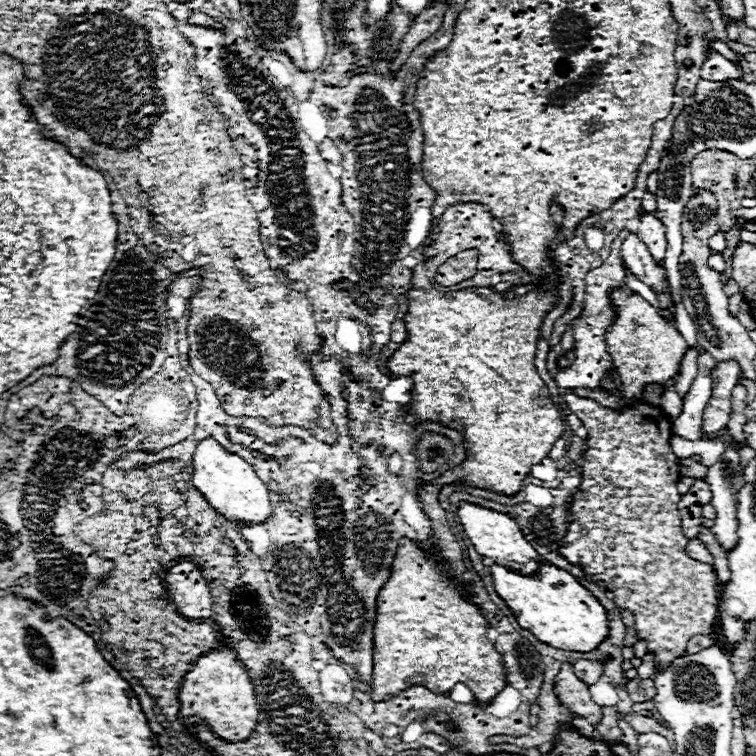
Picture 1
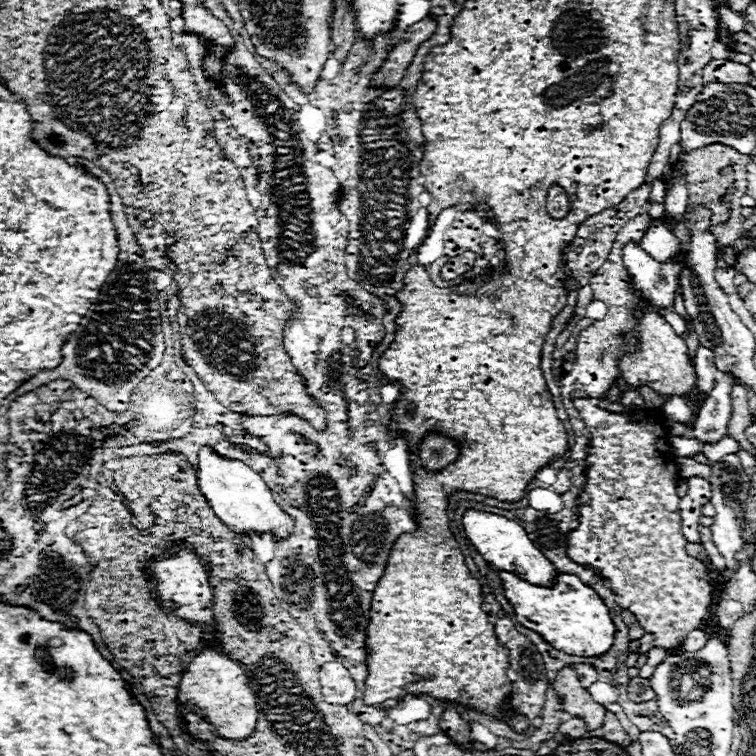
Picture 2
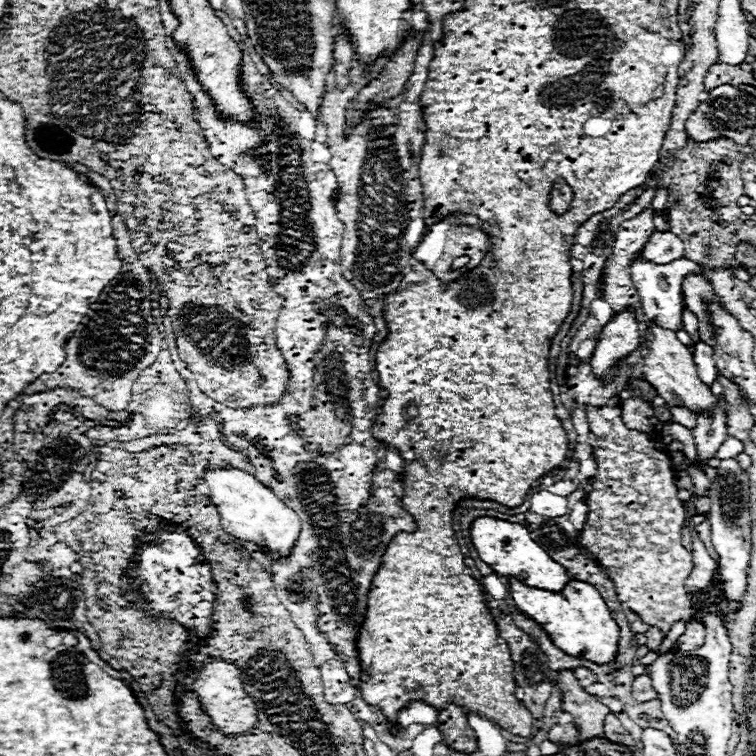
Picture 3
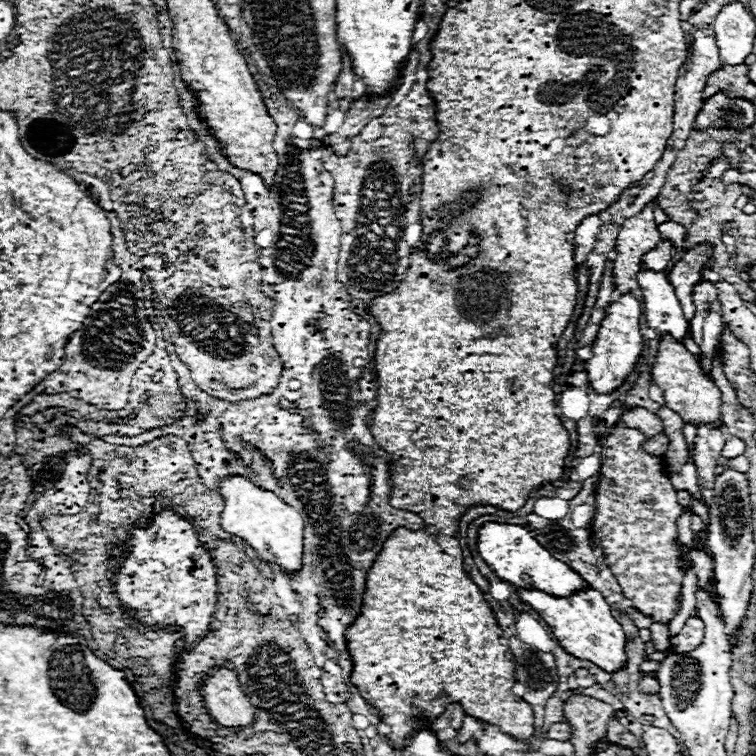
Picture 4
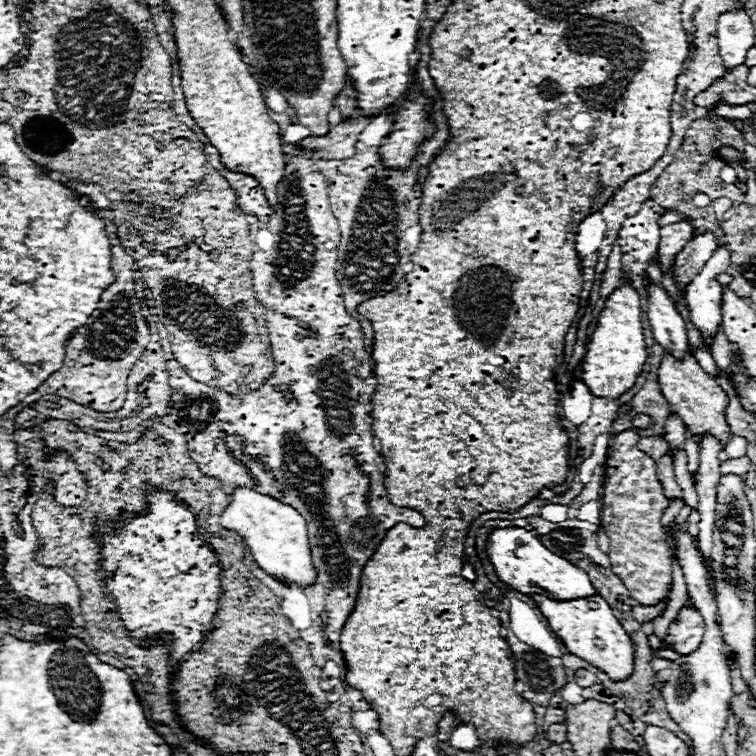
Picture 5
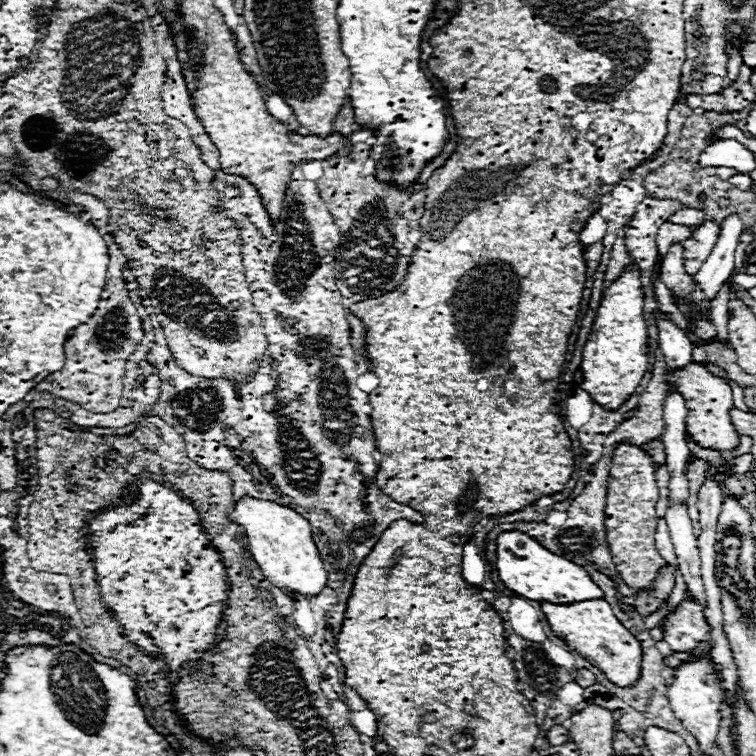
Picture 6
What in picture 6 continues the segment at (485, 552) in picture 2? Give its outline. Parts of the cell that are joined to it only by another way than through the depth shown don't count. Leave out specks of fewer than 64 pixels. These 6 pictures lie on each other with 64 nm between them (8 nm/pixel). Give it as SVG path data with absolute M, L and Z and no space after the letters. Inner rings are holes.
M502 532L498 536L496 568L504 586L520 598L550 604L574 604L580 600L604 598L600 586L588 576L588 572L582 566L566 560L564 556L552 554L540 542L522 532Z

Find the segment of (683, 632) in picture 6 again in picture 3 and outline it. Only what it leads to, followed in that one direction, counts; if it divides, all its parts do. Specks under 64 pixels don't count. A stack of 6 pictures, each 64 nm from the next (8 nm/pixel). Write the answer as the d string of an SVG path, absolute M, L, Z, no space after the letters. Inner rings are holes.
M698 620L688 622L686 632L676 640L676 648L682 650L682 652L696 650L696 648L700 648L702 644L704 644L704 624L698 622Z

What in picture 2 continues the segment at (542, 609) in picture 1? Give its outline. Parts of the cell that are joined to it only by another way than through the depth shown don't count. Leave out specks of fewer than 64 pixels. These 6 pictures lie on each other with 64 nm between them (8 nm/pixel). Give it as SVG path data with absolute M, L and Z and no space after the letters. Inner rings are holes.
M500 572L500 580L504 586L504 596L514 606L518 622L538 632L556 650L572 656L602 656L612 648L616 628L610 612L602 598L576 576L558 574L552 588L532 586L512 572Z

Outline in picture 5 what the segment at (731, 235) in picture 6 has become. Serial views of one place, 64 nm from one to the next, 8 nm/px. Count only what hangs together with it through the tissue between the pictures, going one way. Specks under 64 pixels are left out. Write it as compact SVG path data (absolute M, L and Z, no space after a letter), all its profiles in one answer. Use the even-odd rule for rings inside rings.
M718 244L718 248L714 250L712 258L704 264L704 268L700 270L700 274L686 286L686 302L690 306L690 320L696 324L696 328L700 330L704 342L710 346L712 338L716 334L716 326L722 320L722 310L720 310L720 300L722 300L722 284L718 282L720 274L726 274L730 266L730 250L726 244Z

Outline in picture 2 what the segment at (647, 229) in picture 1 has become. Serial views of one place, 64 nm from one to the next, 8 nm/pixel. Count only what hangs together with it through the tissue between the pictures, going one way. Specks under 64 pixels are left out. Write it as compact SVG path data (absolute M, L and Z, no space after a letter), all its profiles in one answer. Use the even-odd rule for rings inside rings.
M652 220L646 236L642 238L642 250L658 262L668 262L672 254L682 254L680 240L664 222L658 220Z

